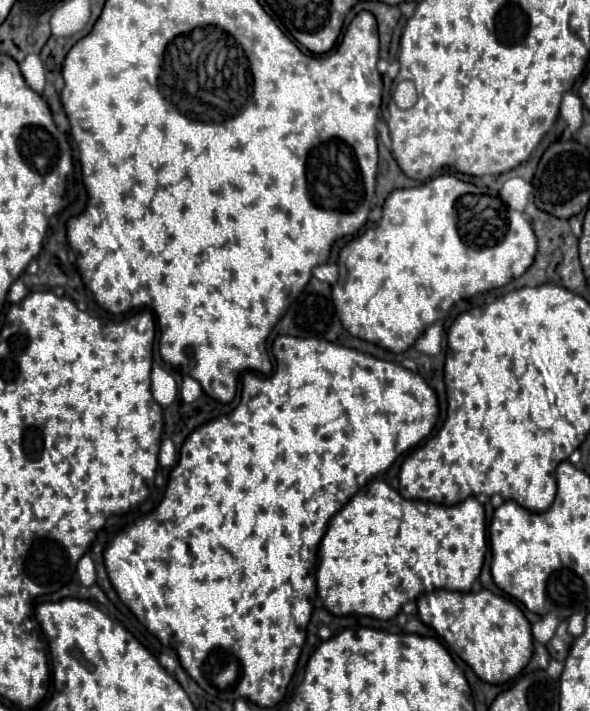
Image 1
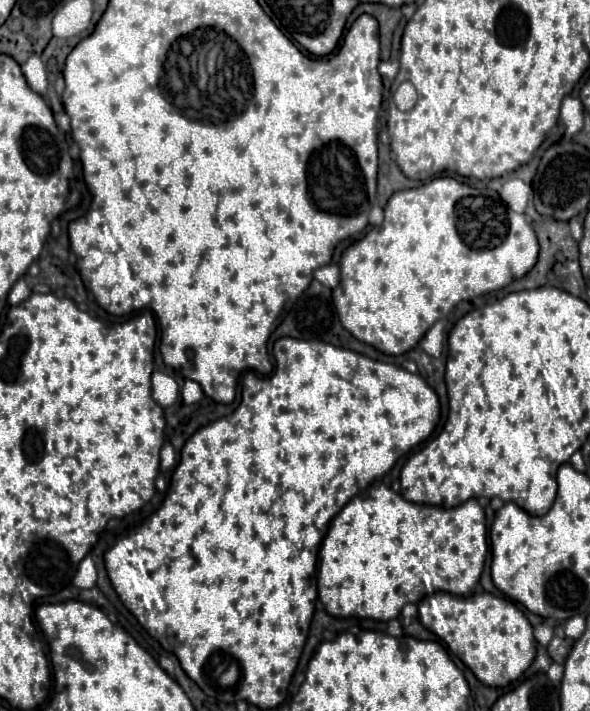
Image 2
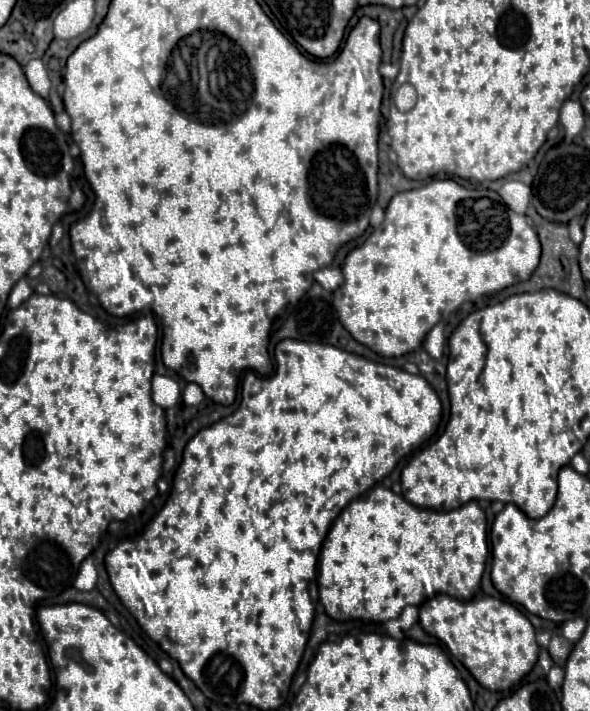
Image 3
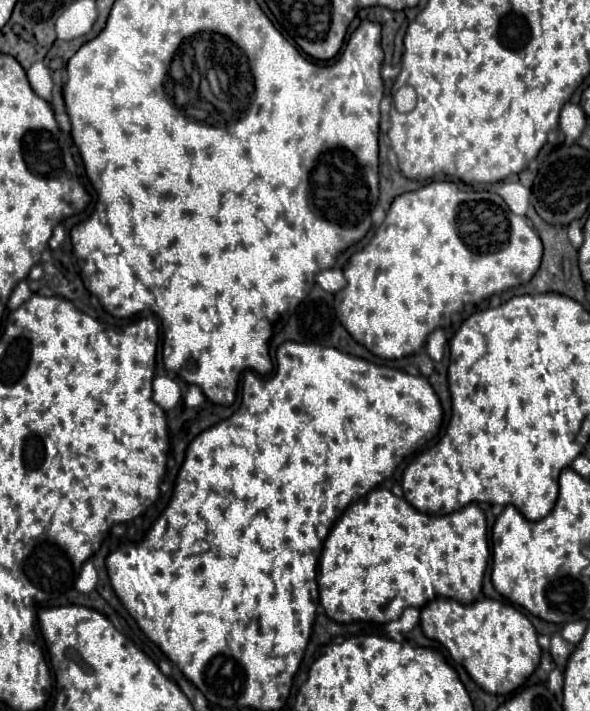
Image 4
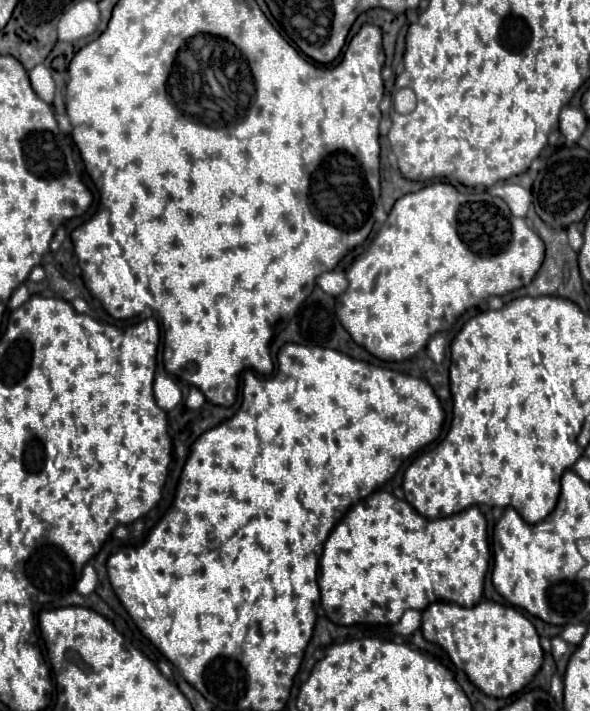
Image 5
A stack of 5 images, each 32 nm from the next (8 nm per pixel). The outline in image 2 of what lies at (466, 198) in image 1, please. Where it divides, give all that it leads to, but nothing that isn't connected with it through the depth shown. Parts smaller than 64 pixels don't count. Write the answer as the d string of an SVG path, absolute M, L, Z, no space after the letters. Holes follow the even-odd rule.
M434 178L432 182L420 186L420 188L412 188L412 190L400 190L396 192L386 208L384 208L384 222L380 224L380 228L374 228L368 236L364 236L360 242L356 242L354 246L350 246L342 260L340 260L340 274L342 274L342 280L338 284L338 288L332 290L332 300L334 300L334 306L336 306L336 312L338 312L338 318L342 322L342 326L360 342L366 342L370 344L372 348L376 348L378 352L384 352L384 354L392 354L392 356L400 356L400 354L406 354L408 350L416 348L418 342L424 338L424 334L430 330L430 326L442 318L442 312L452 312L460 302L466 302L466 300L474 300L476 296L482 296L482 294L488 294L488 292L496 292L496 290L502 290L504 286L512 284L514 280L520 280L524 278L538 262L538 252L540 252L540 246L538 246L538 238L536 238L536 232L534 228L528 224L526 216L524 214L516 214L514 210L510 210L502 200L500 196L490 190L490 188L472 188L472 186L466 186L466 184L460 184L458 180L454 178Z

